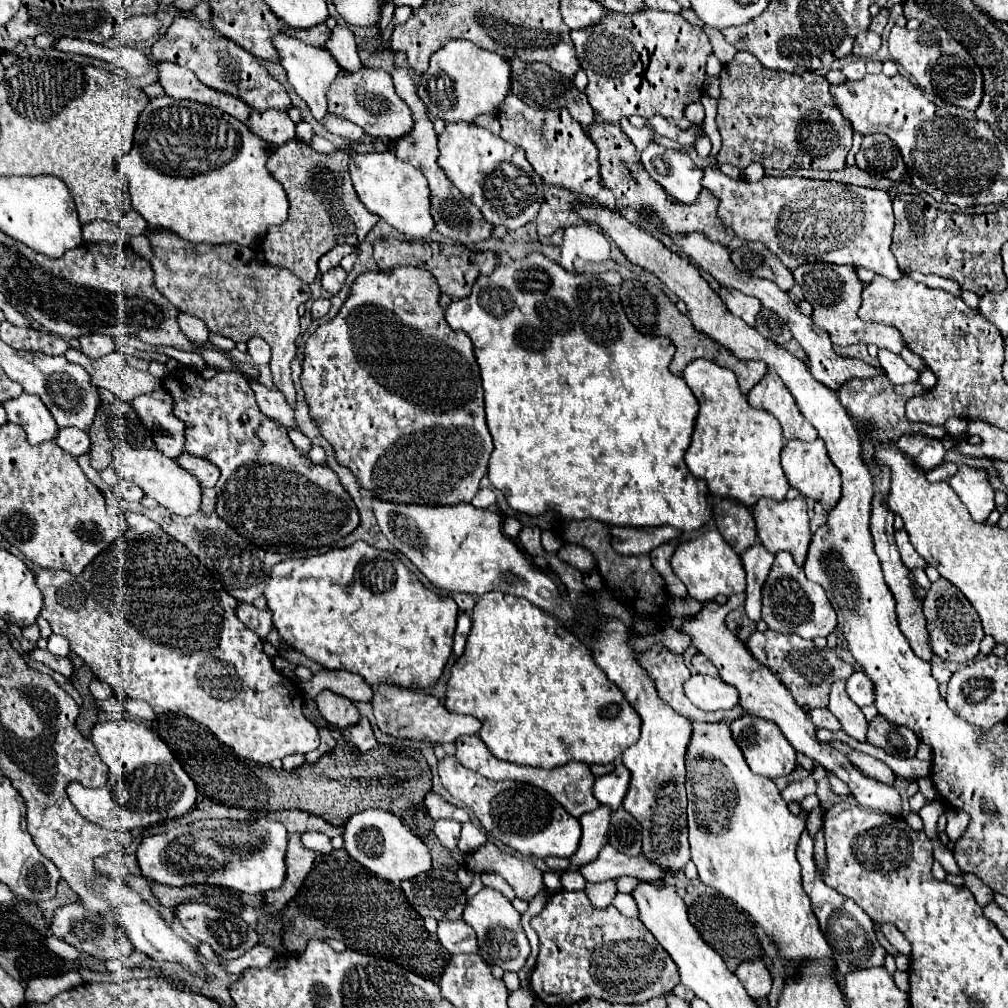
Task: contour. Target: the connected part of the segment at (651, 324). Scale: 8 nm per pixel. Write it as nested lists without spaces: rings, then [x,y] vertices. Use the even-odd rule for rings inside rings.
[[[625,281],[621,285],[621,291],[619,291],[619,297],[621,297],[621,303],[623,303],[623,309],[627,313],[627,319],[635,325],[635,329],[639,329],[641,333],[647,333],[647,335],[661,335],[661,337],[667,337],[675,343],[677,351],[675,351],[675,357],[669,365],[671,373],[675,375],[681,375],[683,369],[697,357],[703,357],[703,359],[709,359],[721,367],[727,367],[731,369],[735,375],[737,375],[737,381],[739,381],[739,387],[743,391],[743,395],[747,395],[753,385],[765,375],[767,371],[767,365],[763,361],[741,361],[737,359],[729,349],[725,349],[723,345],[711,341],[705,333],[699,333],[691,319],[687,315],[683,315],[671,301],[669,297],[663,293],[663,291],[643,291],[643,289],[625,289]]]

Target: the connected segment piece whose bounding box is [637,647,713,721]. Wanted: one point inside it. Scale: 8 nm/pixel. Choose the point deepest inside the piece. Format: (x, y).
(668, 671)

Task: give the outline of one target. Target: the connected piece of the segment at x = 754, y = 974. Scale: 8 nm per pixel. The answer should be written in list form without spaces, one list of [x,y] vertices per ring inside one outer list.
[[[761,959],[741,963],[737,967],[735,975],[737,975],[737,979],[743,983],[743,987],[747,989],[747,993],[753,999],[763,999],[763,997],[769,995],[769,991],[771,991],[771,975],[769,975],[769,969],[765,967],[765,963]]]

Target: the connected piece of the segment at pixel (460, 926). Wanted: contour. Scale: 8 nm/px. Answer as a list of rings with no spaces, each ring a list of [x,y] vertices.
[[[459,919],[459,921],[441,921],[439,927],[437,927],[437,935],[439,935],[441,945],[451,955],[477,953],[475,931],[471,931],[471,927],[467,927],[467,923],[463,923],[463,919]]]

